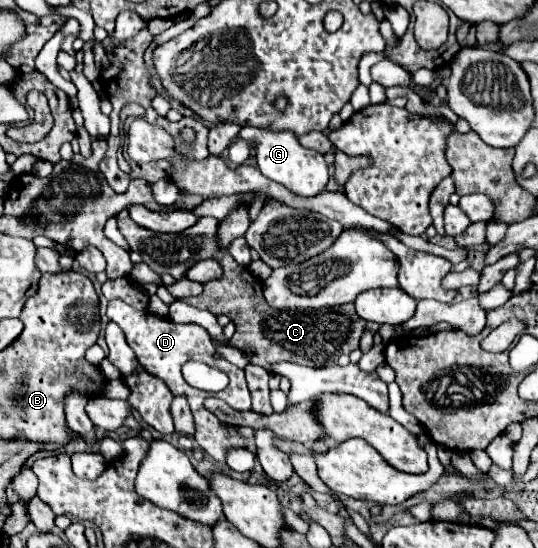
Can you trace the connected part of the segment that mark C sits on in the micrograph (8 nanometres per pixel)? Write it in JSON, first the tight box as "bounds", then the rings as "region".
{"bounds":[179,250,367,370],"region":[[[227,250],[221,252],[219,262],[225,268],[223,278],[205,282],[199,296],[179,300],[197,308],[205,308],[217,316],[229,316],[237,328],[233,346],[241,348],[249,356],[249,362],[259,364],[265,370],[271,370],[271,366],[277,362],[295,362],[321,368],[335,362],[341,354],[351,354],[355,348],[359,348],[359,338],[367,330],[367,322],[357,316],[351,302],[337,308],[319,308],[317,312],[269,308],[261,292],[261,280],[249,268],[239,266]]]}

